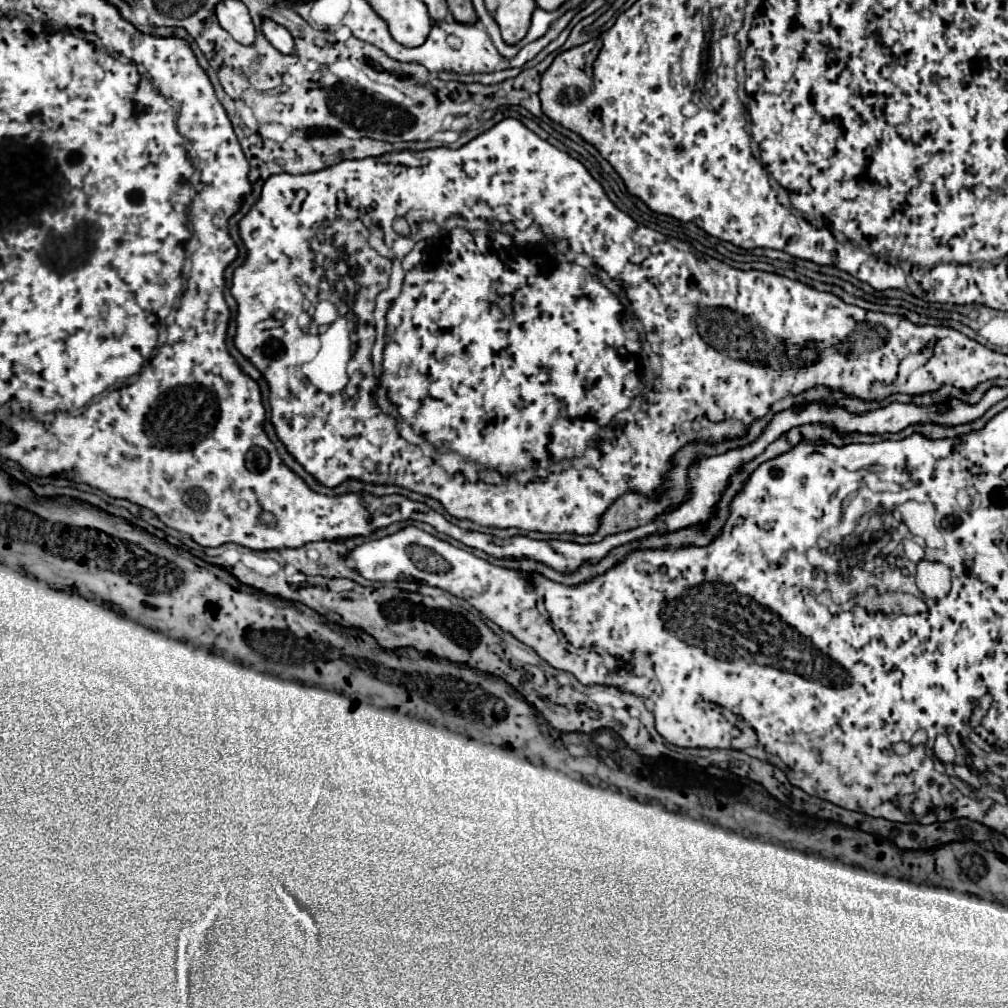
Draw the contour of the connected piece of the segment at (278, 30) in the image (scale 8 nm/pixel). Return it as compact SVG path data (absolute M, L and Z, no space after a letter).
M263 19L263 35L267 37L267 41L271 41L271 45L277 51L281 51L285 55L295 53L295 41L293 41L291 33L285 27L281 27L281 25L277 25L277 23L269 21L269 19Z

